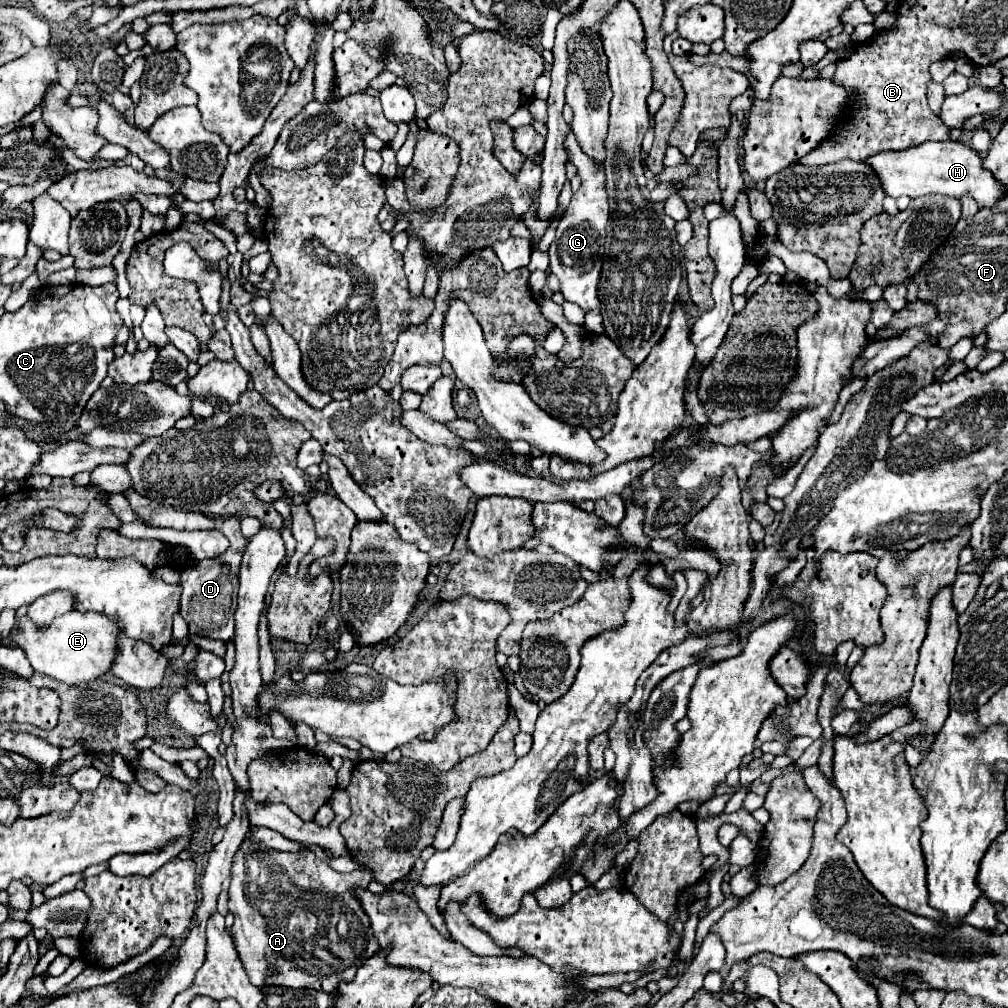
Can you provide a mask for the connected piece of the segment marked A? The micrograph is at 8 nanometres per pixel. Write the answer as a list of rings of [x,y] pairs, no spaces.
[[[243,844],[233,858],[233,880],[229,886],[229,910],[235,916],[231,928],[235,936],[235,948],[245,966],[245,972],[253,986],[265,984],[265,968],[273,964],[277,968],[277,984],[291,988],[313,988],[333,994],[341,980],[353,980],[355,970],[375,952],[379,944],[373,936],[369,918],[361,910],[361,904],[351,894],[355,886],[367,888],[373,880],[369,868],[361,868],[349,874],[335,872],[325,862],[321,862],[313,852],[277,852],[273,848],[253,850],[253,846]]]

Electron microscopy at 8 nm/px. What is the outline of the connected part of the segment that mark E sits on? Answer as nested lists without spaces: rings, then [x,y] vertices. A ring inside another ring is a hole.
[[[65,612],[55,618],[49,628],[37,630],[37,626],[25,616],[19,620],[19,632],[15,644],[21,646],[35,672],[47,674],[63,684],[89,684],[105,676],[113,660],[117,658],[117,640],[123,634],[115,620],[101,612]]]

